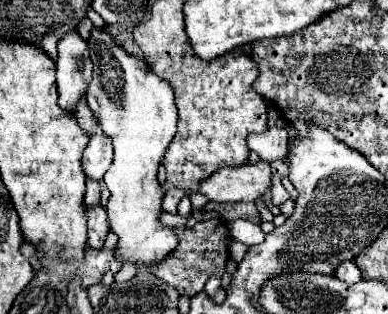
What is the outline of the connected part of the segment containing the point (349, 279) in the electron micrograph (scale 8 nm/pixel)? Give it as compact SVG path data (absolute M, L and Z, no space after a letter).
M353 261L341 263L341 267L337 267L335 275L337 275L341 281L345 281L345 283L357 283L357 281L361 281L361 271L357 269L357 265L355 265Z

